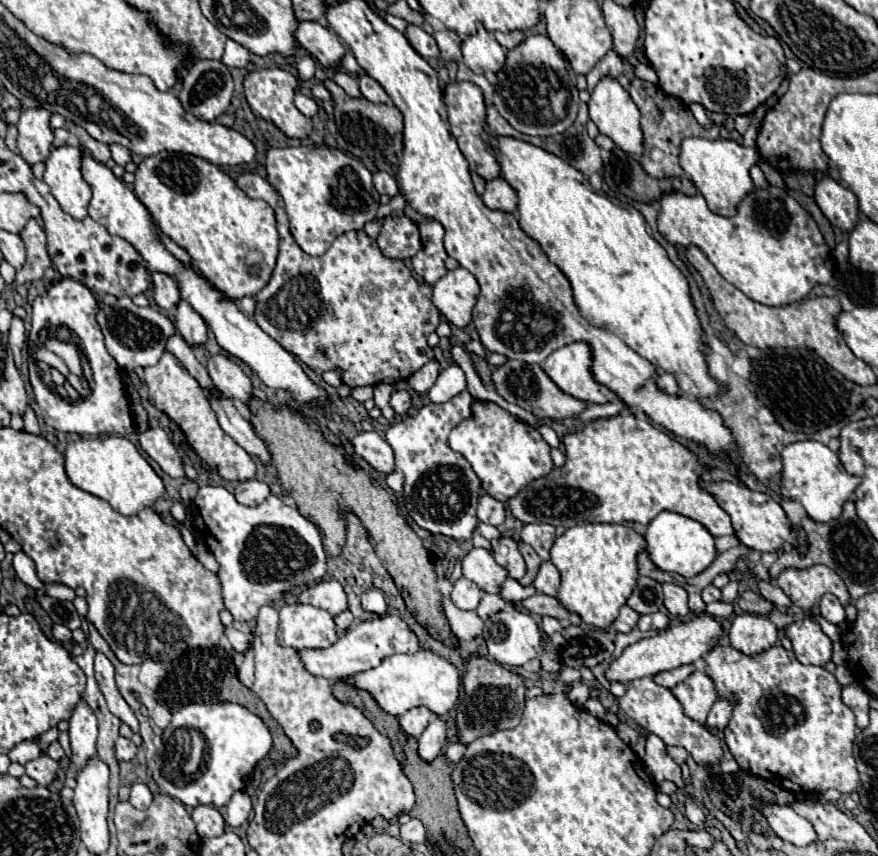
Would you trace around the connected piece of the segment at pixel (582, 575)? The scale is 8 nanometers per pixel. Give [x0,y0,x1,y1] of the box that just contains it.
[551,524,645,628]

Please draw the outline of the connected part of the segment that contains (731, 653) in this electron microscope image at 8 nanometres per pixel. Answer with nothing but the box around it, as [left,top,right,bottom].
[705,644,859,794]

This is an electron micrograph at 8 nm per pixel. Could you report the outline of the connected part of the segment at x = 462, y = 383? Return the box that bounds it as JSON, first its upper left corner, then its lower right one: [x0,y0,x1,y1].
[429,364,467,404]

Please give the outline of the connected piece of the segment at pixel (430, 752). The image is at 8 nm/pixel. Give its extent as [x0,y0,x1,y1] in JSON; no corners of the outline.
[417,718,447,762]

